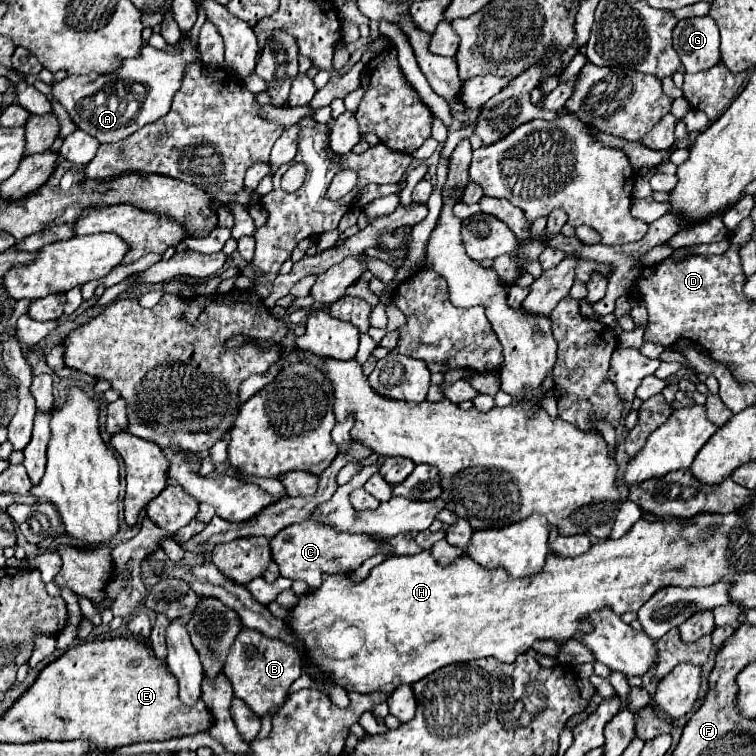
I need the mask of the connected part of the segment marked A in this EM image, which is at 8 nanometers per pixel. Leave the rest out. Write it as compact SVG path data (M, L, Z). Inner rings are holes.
M190 40L184 42L180 54L170 54L156 50L152 46L144 46L138 58L126 58L122 60L120 68L112 74L98 74L90 72L84 76L66 76L60 82L52 84L52 100L62 104L66 112L70 114L72 122L92 134L98 142L118 142L136 132L140 126L154 122L156 118L162 118L168 112L168 106L172 102L172 94L180 88L180 78L184 74L184 66L198 62L198 46ZM120 80L124 88L134 88L134 98L94 98L98 90L102 90L106 84ZM142 86L140 92L136 92Z

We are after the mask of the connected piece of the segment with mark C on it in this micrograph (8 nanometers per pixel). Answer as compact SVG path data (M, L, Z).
M312 522L292 524L278 532L270 540L272 558L280 566L280 574L292 580L304 580L310 588L320 586L320 574L336 574L356 570L364 560L376 556L380 552L380 544L366 534L336 534L336 530L328 530L326 526L312 526Z

